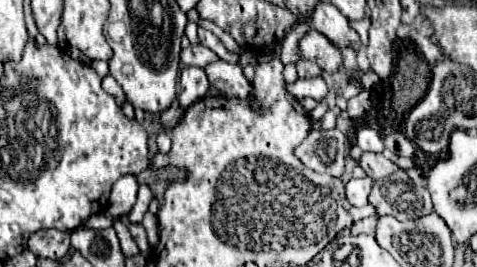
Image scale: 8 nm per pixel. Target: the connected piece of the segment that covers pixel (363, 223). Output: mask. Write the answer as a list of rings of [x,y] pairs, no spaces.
[[[365,218],[365,220],[359,220],[351,226],[351,234],[357,236],[357,234],[373,234],[375,232],[375,224],[377,224],[377,218]]]

